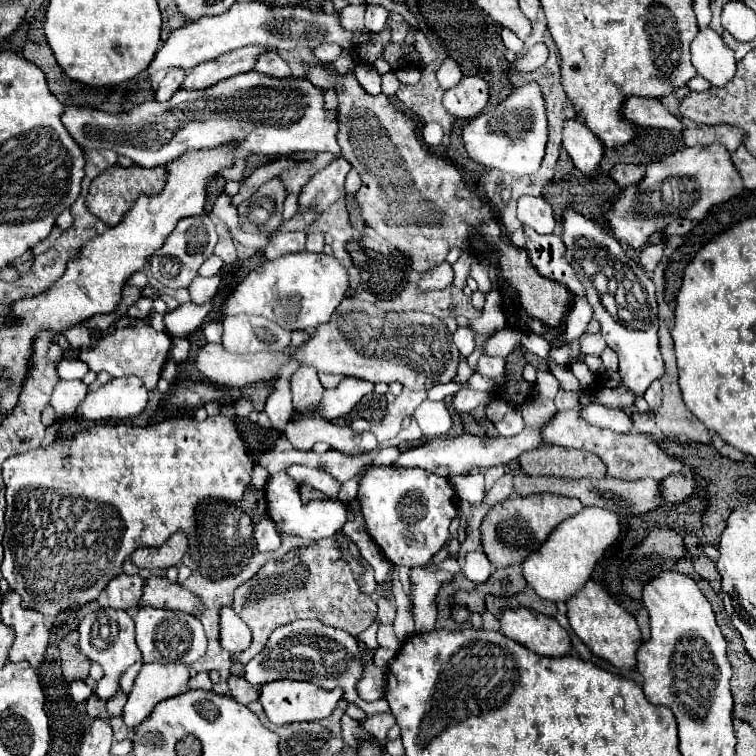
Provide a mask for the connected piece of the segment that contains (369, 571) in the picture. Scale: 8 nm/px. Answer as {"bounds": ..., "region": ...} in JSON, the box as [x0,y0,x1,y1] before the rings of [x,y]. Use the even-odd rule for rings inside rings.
{"bounds":[359,566,377,594],"region":[[[371,566],[366,568],[365,573],[359,579],[359,583],[363,593],[372,594],[375,591],[377,583],[374,578],[374,570]]]}

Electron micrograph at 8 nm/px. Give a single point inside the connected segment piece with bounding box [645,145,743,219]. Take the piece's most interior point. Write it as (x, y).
(709, 166)

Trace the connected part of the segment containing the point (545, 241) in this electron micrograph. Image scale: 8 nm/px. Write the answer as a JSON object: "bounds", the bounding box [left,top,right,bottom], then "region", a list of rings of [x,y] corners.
{"bounds":[523,227,585,295],"region":[[[523,227],[527,239],[527,255],[539,275],[565,285],[571,293],[583,295],[585,289],[577,279],[573,267],[565,261],[565,245],[559,235],[541,235],[535,229]]]}

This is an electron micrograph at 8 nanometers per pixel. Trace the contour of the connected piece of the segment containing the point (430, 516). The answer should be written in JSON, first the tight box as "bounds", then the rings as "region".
{"bounds":[357,465,457,567],"region":[[[365,465],[357,501],[371,539],[395,565],[423,567],[447,543],[449,525],[457,517],[455,491],[445,477],[397,465]]]}

